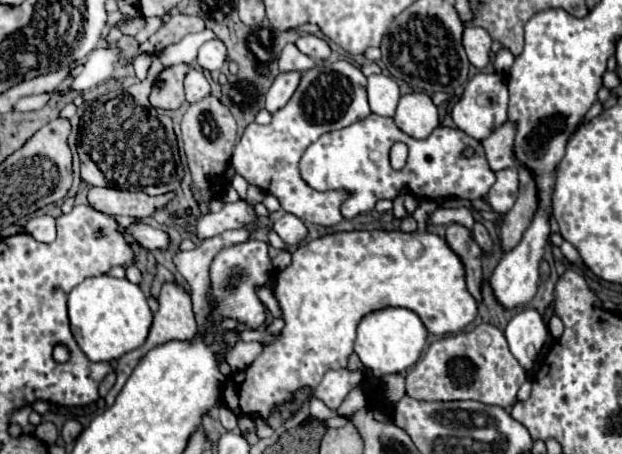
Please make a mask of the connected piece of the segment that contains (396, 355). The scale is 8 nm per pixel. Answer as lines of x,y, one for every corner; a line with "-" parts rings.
385,307
381,311
371,311
365,315
357,327
355,353
375,377
385,377
389,373
401,373
417,363
427,345
427,330
419,315
405,307

